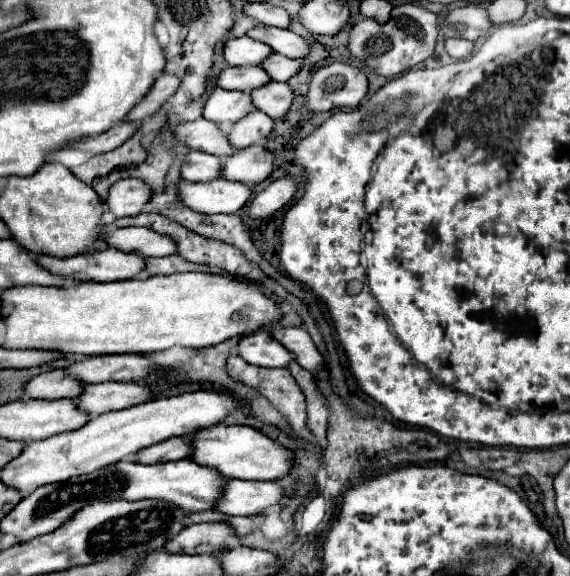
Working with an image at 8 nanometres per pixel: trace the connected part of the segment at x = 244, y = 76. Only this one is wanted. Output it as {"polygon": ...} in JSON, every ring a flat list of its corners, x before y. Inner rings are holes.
{"polygon":[[225,67,217,77,217,85,221,89,239,89,243,93,249,93,269,81,271,77,261,67]]}

